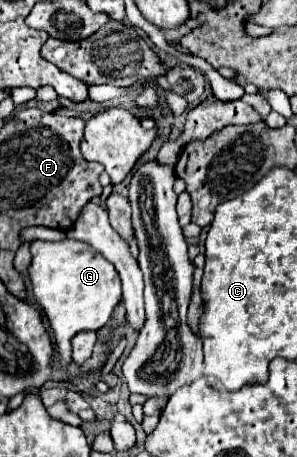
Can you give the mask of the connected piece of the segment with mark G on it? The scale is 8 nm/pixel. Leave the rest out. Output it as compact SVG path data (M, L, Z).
M64 239L58 243L32 241L32 265L30 281L34 297L42 305L50 327L56 335L62 365L70 363L70 339L78 331L96 331L108 323L114 307L122 301L122 287L118 283L118 271L104 259L102 253L94 251L88 243Z

